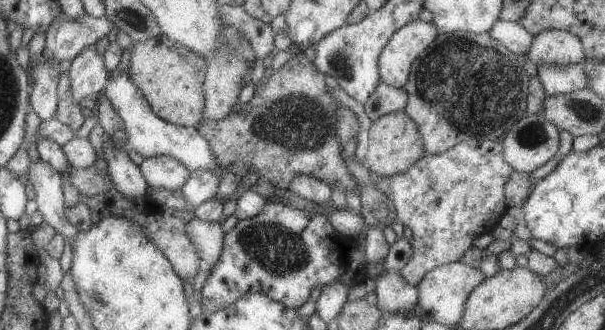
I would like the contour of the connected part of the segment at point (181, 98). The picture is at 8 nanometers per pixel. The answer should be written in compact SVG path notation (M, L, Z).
M160 33L132 47L126 72L148 101L152 112L164 122L194 127L202 120L205 59L200 55Z

